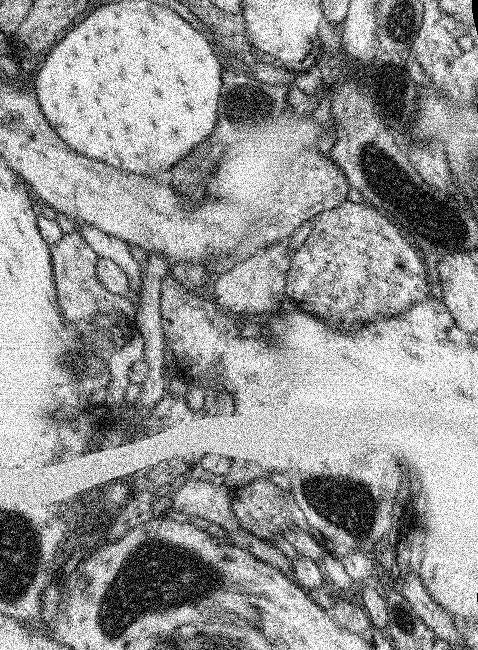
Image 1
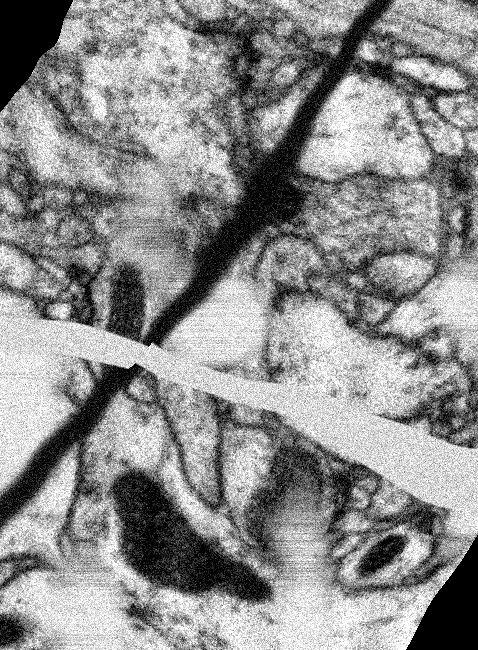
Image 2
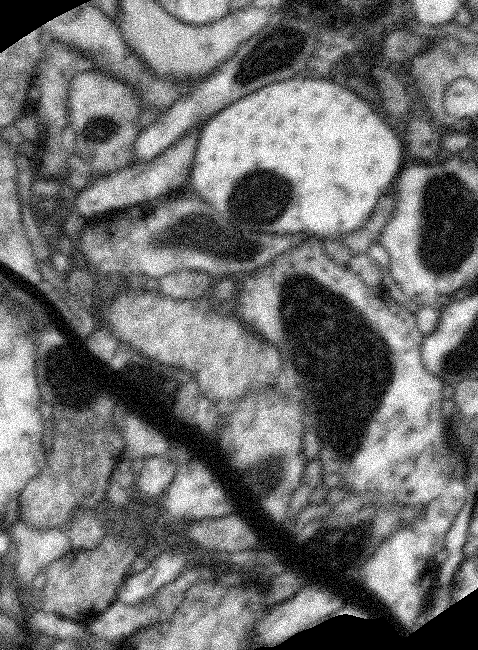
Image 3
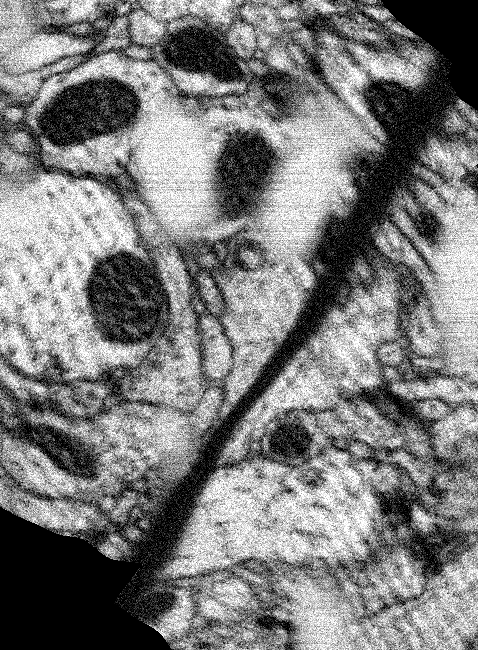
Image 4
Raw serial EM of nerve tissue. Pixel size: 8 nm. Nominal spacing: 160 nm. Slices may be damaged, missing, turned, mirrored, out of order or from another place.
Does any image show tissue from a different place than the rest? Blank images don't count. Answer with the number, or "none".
none

